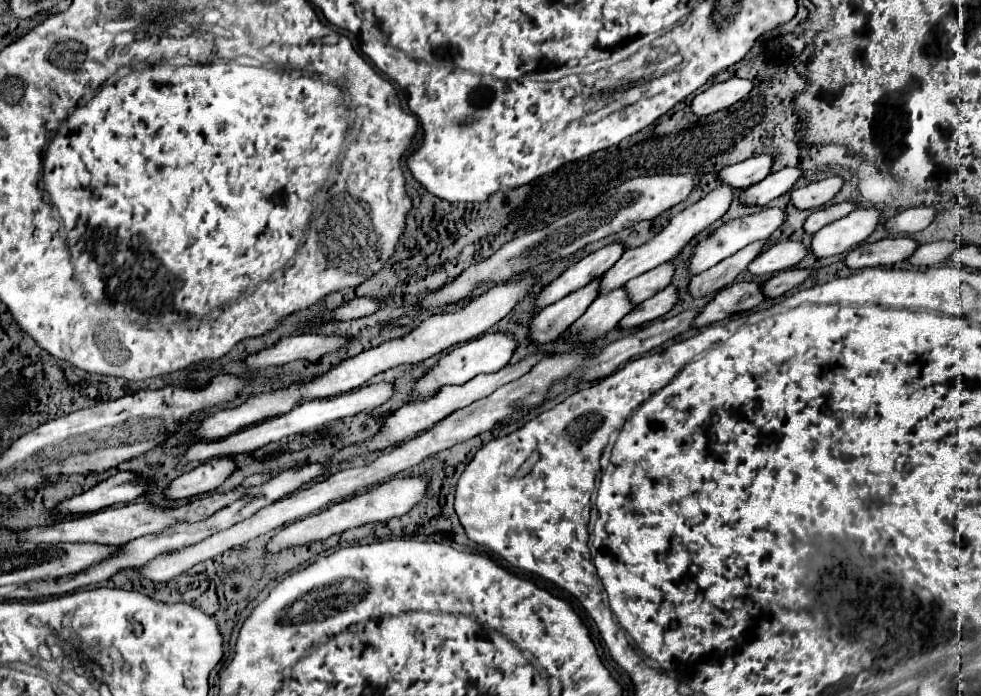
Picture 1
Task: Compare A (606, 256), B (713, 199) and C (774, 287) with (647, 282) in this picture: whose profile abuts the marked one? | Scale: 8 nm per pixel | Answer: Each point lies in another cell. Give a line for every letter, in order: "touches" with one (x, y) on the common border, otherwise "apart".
A: apart
B: touches (646, 271)
C: apart

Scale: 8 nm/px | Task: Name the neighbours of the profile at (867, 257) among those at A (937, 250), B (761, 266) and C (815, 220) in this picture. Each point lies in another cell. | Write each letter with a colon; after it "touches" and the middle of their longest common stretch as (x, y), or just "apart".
A: touches (913, 253)
B: apart
C: apart

